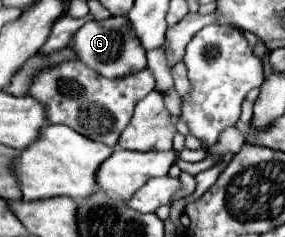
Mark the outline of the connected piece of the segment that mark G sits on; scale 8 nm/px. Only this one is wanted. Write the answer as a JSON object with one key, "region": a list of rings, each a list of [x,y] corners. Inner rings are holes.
{"region":[[[112,16],[106,20],[90,20],[76,34],[70,44],[76,56],[86,62],[86,66],[94,68],[98,74],[106,78],[122,78],[132,72],[140,72],[146,68],[146,50],[140,40],[134,36],[130,22],[124,16]]]}

